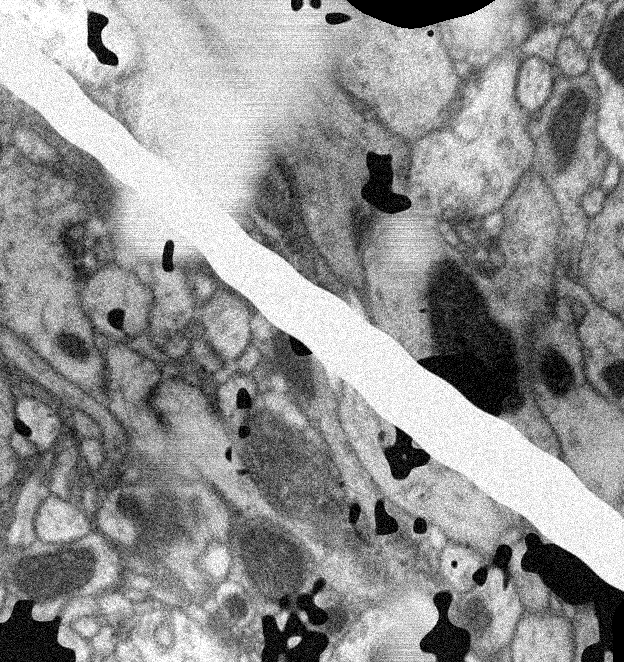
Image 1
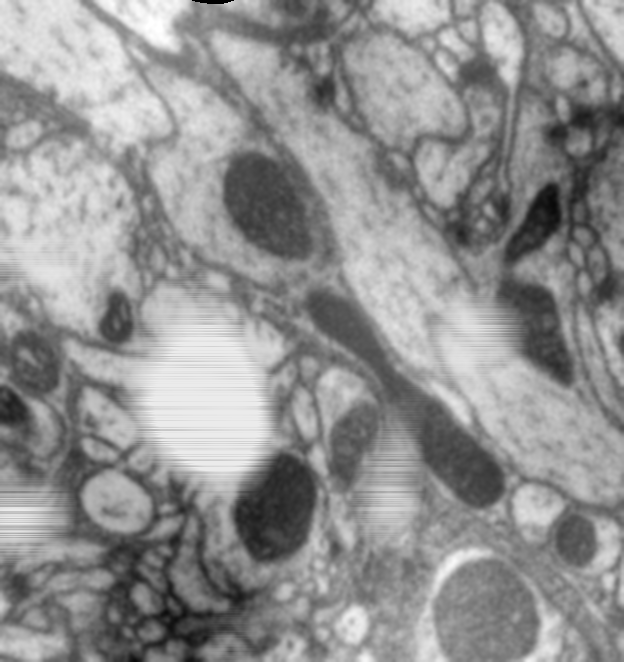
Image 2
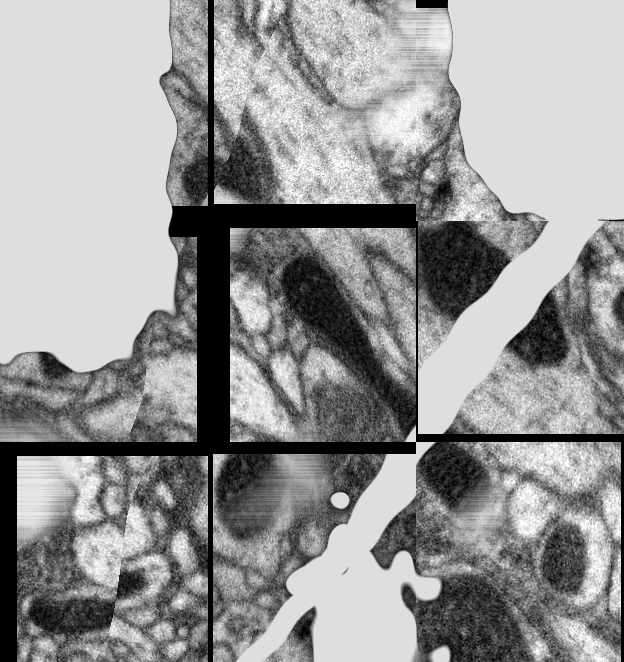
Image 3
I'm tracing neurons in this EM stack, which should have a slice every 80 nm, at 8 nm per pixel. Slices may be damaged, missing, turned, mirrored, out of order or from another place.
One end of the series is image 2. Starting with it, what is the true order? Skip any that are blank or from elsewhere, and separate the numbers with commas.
2, 3, 1

